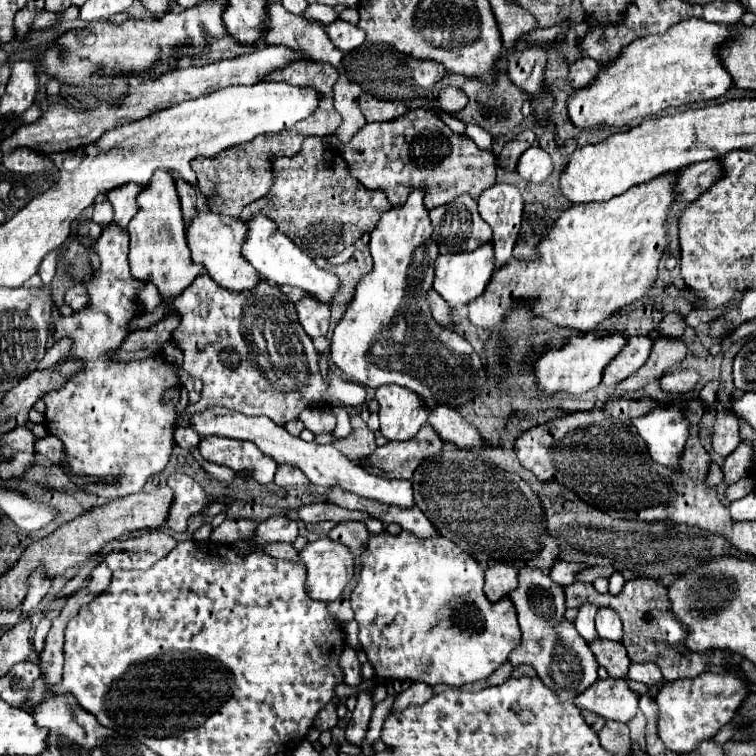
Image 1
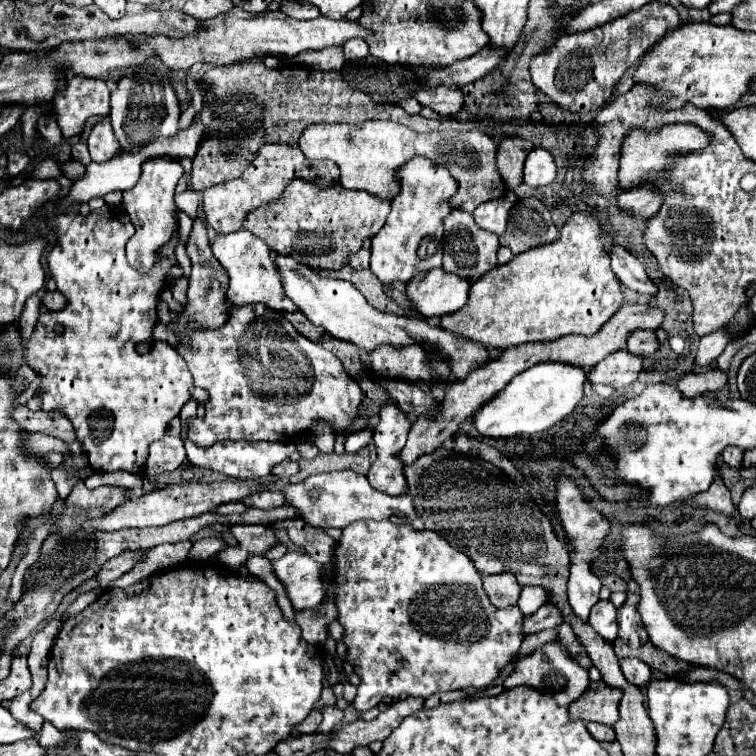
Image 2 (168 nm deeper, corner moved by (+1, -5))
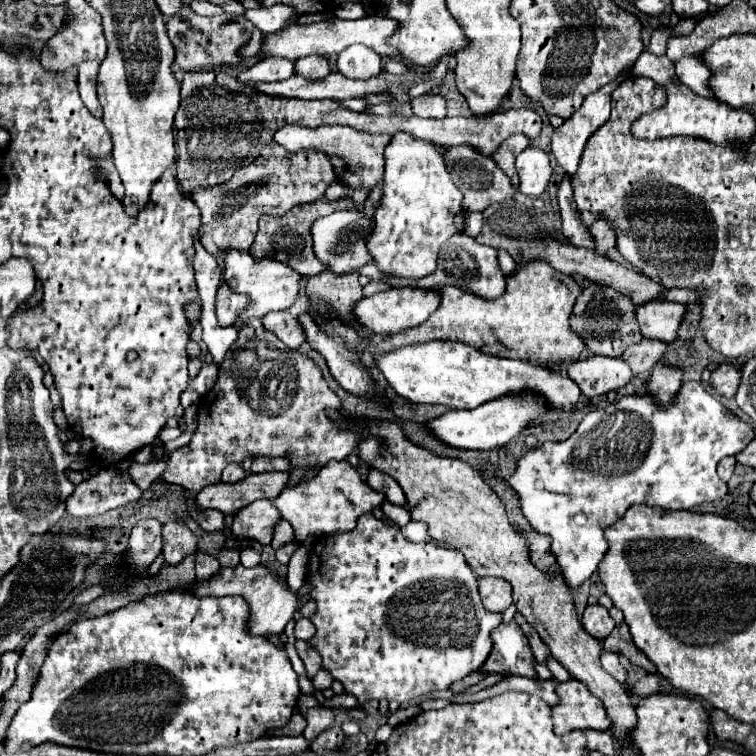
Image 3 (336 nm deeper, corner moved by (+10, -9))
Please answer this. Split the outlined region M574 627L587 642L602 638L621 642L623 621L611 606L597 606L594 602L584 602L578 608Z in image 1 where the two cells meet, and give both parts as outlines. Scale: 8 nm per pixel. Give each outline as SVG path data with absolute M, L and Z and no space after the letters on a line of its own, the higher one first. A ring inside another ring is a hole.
M584 602L578 608L578 617L573 622L574 627L583 639L587 642L594 642L598 638L598 633L595 629L595 615L598 612L599 606L594 602Z
M599 606L595 615L595 629L598 638L621 642L623 621L611 606Z

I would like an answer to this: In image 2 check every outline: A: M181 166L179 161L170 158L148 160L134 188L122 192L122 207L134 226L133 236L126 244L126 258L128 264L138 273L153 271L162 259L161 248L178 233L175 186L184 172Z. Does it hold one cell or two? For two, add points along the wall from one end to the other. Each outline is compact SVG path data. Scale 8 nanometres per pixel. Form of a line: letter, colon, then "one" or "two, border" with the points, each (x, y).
A: one

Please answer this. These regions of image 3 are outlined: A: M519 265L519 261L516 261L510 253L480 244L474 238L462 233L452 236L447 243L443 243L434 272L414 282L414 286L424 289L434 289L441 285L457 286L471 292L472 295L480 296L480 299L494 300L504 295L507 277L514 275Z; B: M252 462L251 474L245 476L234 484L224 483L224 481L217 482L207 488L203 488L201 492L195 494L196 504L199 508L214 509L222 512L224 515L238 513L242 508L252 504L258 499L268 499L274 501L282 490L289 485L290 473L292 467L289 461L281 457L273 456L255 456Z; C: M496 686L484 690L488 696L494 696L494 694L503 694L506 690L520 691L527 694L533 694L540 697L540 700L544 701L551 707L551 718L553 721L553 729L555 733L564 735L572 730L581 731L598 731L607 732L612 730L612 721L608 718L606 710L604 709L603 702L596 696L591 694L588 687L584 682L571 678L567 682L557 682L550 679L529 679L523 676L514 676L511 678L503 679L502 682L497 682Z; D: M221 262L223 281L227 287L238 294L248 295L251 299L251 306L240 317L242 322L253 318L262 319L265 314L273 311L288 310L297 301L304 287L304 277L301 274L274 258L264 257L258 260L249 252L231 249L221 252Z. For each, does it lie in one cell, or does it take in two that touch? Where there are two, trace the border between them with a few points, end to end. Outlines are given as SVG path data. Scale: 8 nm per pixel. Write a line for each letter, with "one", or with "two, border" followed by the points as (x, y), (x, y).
A: two, border (499, 251), (498, 265), (506, 277)
B: two, border (290, 471), (275, 470), (252, 473)
C: two, border (557, 682), (555, 685), (557, 700), (550, 706)
D: one

